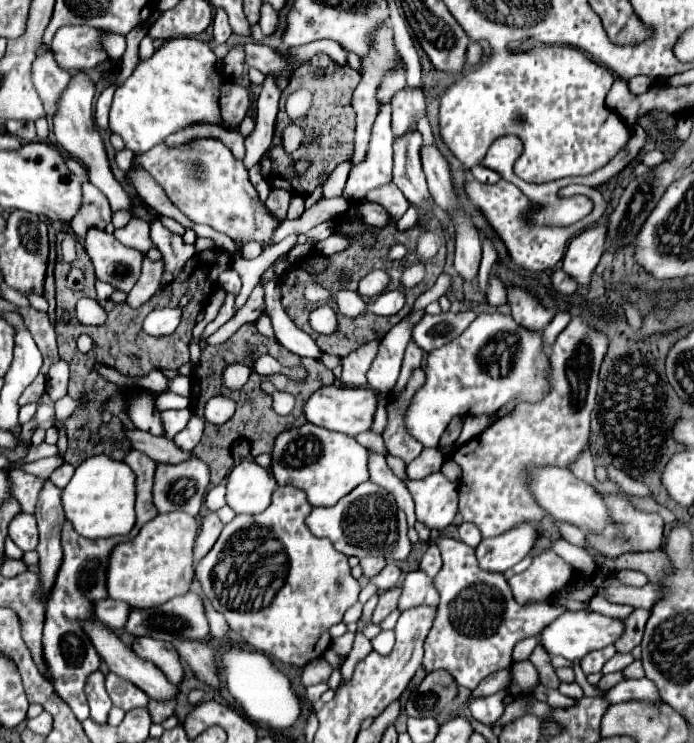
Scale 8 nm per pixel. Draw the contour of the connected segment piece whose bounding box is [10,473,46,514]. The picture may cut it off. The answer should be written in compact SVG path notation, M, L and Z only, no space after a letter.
M25 473L24 477L17 477L11 480L11 490L14 498L18 498L18 502L22 504L22 512L34 514L34 506L38 500L38 494L44 486L46 480L42 478L34 478L32 474Z

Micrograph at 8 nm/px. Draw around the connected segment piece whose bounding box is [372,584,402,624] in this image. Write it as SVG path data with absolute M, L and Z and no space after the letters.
M402 584L386 590L380 594L380 600L378 600L378 606L374 608L374 616L372 616L372 622L380 624L394 608L398 608L398 598L400 598L400 592L402 592Z

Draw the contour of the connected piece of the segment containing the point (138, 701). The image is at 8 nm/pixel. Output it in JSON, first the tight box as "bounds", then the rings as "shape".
{"bounds":[106,672,148,712],"shape":[[[112,672],[106,676],[106,690],[110,694],[112,704],[124,712],[130,712],[136,708],[148,708],[148,696],[136,686],[132,686],[132,682],[122,680]]]}

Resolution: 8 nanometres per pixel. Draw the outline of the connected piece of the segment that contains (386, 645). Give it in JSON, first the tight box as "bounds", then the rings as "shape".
{"bounds":[370,630,394,654],"shape":[[[382,630],[378,636],[374,636],[370,642],[372,642],[372,648],[378,652],[378,654],[388,654],[390,648],[392,648],[392,638],[394,638],[394,632],[392,630]]]}

